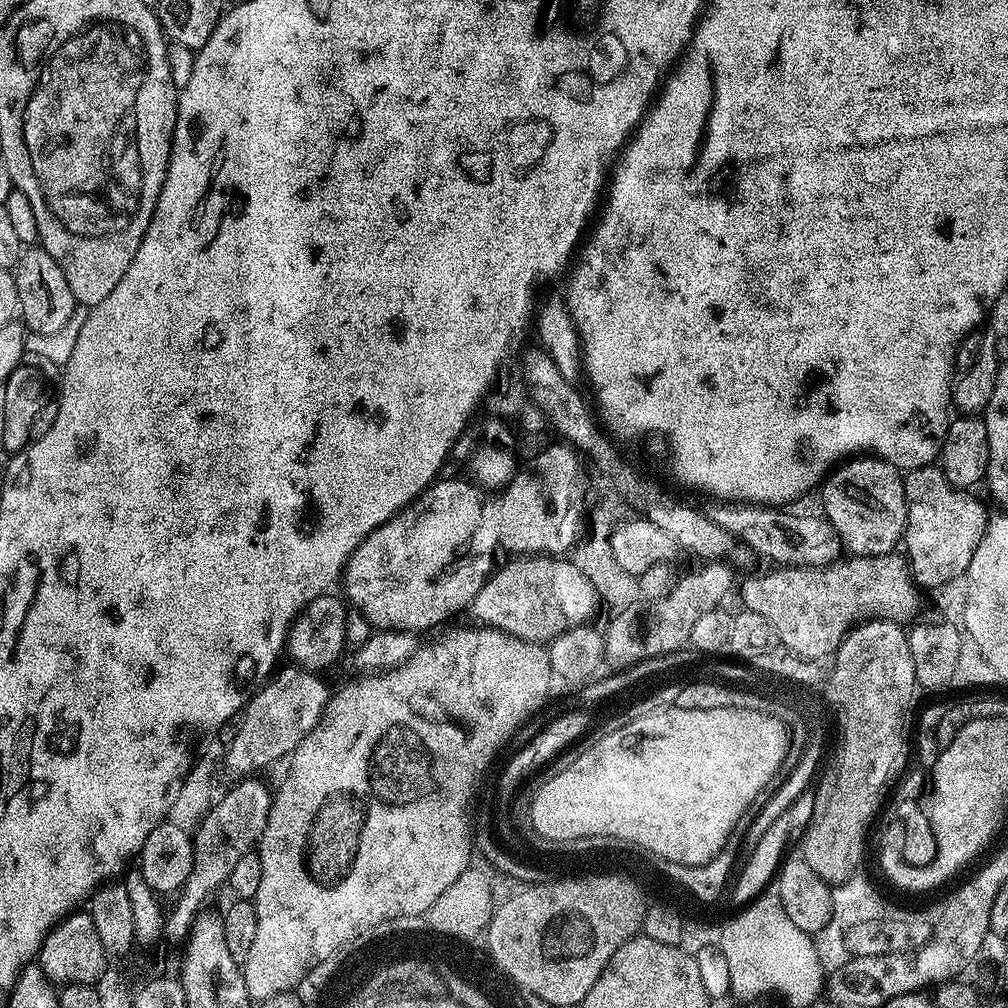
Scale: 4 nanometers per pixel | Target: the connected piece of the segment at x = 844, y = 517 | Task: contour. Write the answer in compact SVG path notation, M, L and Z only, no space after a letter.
M852 458L841 463L839 467L828 473L819 489L824 499L822 516L832 524L837 536L843 544L843 551L852 556L881 556L893 551L904 539L904 527L908 521L908 503L904 493L904 476L901 469L887 460L879 458Z

